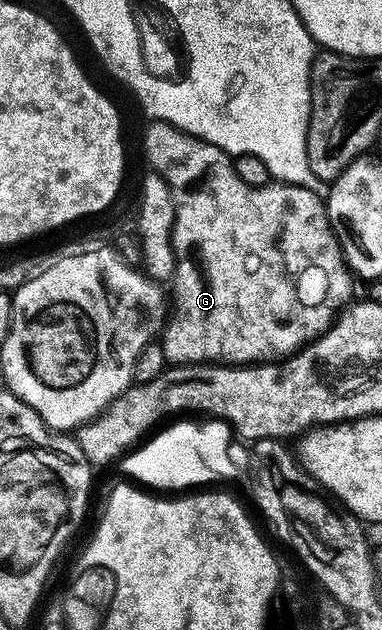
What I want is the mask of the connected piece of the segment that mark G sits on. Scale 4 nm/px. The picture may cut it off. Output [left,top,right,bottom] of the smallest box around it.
[144,120,354,366]

